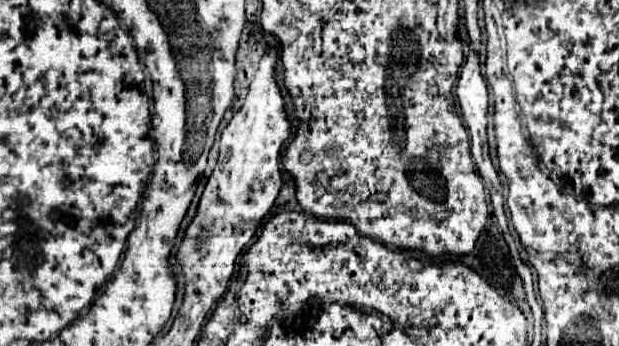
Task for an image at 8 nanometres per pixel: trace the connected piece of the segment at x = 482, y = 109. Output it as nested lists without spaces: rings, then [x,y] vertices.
[[[474,52],[468,54],[466,64],[462,66],[460,80],[458,80],[458,86],[456,86],[456,96],[458,96],[458,102],[460,102],[460,110],[462,110],[468,134],[470,134],[472,156],[476,158],[476,166],[478,166],[482,180],[484,182],[500,182],[498,172],[496,172],[492,158],[490,158],[490,152],[488,152],[488,136],[486,136],[486,128],[488,128],[488,118],[486,118],[488,116],[488,88],[486,88],[484,78],[480,76],[480,62],[478,62],[478,56]]]

